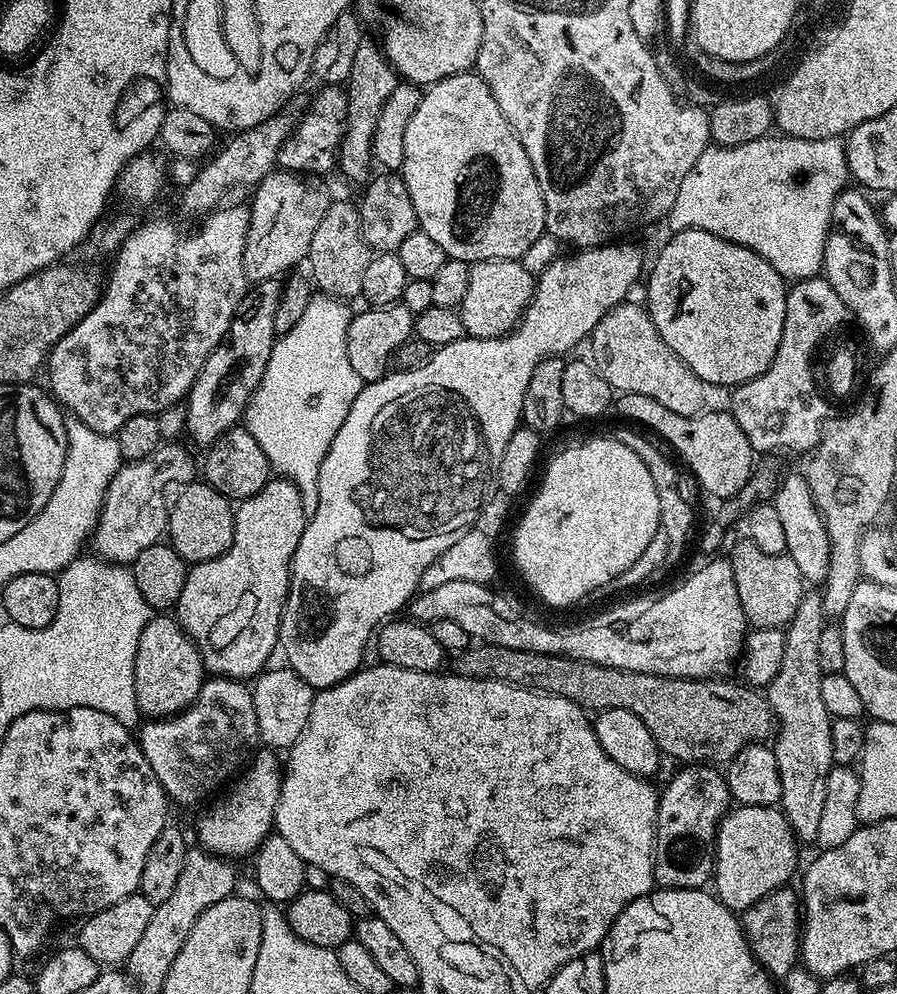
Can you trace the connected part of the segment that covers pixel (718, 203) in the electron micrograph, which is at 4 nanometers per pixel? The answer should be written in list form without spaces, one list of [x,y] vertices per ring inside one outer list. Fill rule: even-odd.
[[[769,134],[762,137],[761,140],[746,142],[742,146],[730,146],[729,148],[709,146],[702,154],[702,158],[698,158],[698,162],[694,162],[694,170],[690,170],[690,174],[686,174],[686,178],[682,178],[682,187],[678,190],[678,198],[674,198],[674,206],[668,211],[666,224],[672,227],[673,233],[687,228],[697,228],[706,230],[710,234],[718,234],[718,238],[726,238],[738,246],[746,246],[750,250],[754,250],[754,254],[766,258],[766,262],[770,262],[770,266],[774,266],[774,270],[778,270],[778,274],[783,276],[785,281],[810,280],[824,267],[824,243],[828,237],[828,227],[832,224],[832,207],[838,194],[844,191],[849,180],[846,144],[840,138],[803,140],[787,134]]]

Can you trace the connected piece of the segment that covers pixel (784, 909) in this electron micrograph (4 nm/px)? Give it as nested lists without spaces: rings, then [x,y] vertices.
[[[792,886],[775,888],[766,898],[754,902],[742,914],[744,937],[748,939],[754,958],[773,978],[782,978],[797,967],[800,960],[800,937],[802,935],[802,900]]]

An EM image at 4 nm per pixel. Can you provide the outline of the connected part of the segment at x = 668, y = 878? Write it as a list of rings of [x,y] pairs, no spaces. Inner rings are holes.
[[[690,764],[681,767],[681,772],[676,772],[672,776],[672,781],[665,786],[664,792],[659,793],[660,805],[656,811],[656,846],[652,858],[652,879],[660,888],[704,888],[713,879],[716,867],[716,831],[720,825],[720,819],[730,808],[730,797],[728,795],[728,781],[725,773],[719,767],[706,764]]]

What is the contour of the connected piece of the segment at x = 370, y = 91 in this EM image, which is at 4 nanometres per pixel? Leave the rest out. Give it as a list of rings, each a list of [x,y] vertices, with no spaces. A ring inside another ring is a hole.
[[[370,38],[362,40],[358,50],[355,51],[354,62],[351,63],[350,74],[346,81],[348,124],[344,127],[344,137],[338,153],[338,168],[341,168],[350,179],[361,179],[360,181],[369,175],[368,164],[373,163],[372,139],[376,129],[376,119],[378,114],[382,114],[382,106],[386,106],[386,98],[394,94],[398,83],[396,69],[385,56],[383,47],[375,39],[372,40]]]

